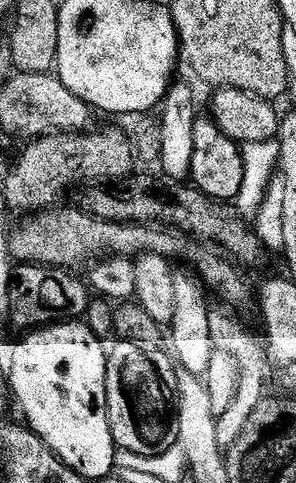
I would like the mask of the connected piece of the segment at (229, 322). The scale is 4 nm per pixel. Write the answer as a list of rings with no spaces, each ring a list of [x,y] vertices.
[[[220,306],[217,312],[216,309],[209,311],[210,338],[216,346],[230,353],[240,364],[240,385],[236,391],[234,402],[230,402],[230,406],[226,406],[225,412],[216,417],[218,442],[220,447],[225,450],[236,441],[238,434],[242,434],[242,430],[246,430],[246,426],[250,422],[250,413],[254,411],[254,406],[258,406],[258,402],[265,399],[266,396],[266,392],[264,392],[264,368],[260,365],[264,360],[264,352],[266,353],[265,345],[261,341],[260,345],[244,329],[243,322],[236,320],[236,316],[232,312],[235,311],[229,310],[224,306]]]

